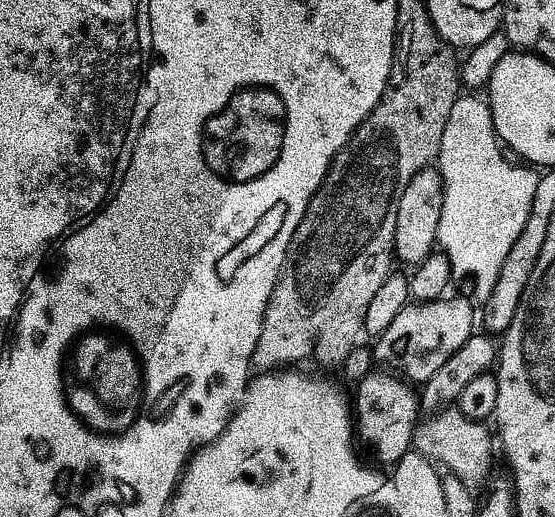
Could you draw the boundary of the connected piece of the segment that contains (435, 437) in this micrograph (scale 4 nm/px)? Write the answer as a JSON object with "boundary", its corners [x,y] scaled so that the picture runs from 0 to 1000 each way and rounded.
{"boundary":[[[822,789],[791,799],[784,810],[782,824],[762,822],[751,834],[746,847],[748,872],[829,925],[849,948],[861,948],[886,909],[888,874],[894,874],[885,834],[881,839],[874,822],[843,810]]]}

